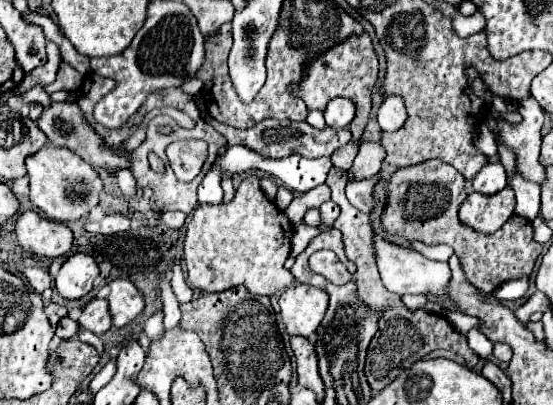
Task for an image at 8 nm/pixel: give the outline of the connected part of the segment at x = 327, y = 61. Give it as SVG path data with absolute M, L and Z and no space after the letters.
M364 31L362 35L352 35L344 43L326 49L320 57L308 63L308 69L304 69L304 77L298 83L292 83L292 93L296 93L296 97L300 97L310 111L312 109L324 111L326 103L334 97L346 97L356 105L356 117L348 126L352 134L351 140L331 156L331 161L336 167L348 169L358 153L364 127L370 119L372 89L376 87L376 81L378 81L378 57L372 49L372 41L368 33Z

